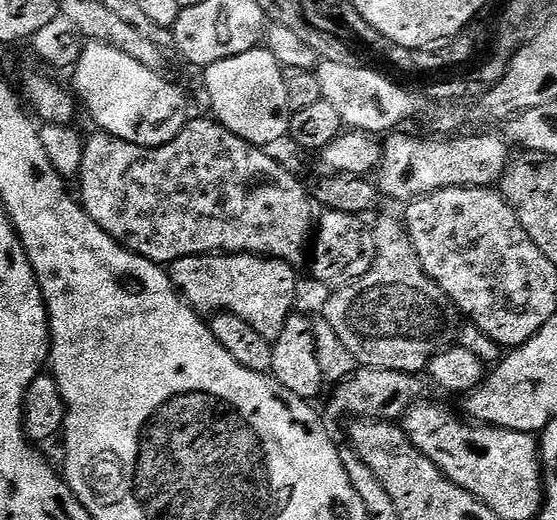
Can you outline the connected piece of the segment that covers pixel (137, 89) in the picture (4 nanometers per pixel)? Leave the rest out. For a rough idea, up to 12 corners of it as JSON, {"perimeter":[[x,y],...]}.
{"perimeter":[[88,42],[73,91],[96,128],[173,141],[186,97],[121,49]]}

